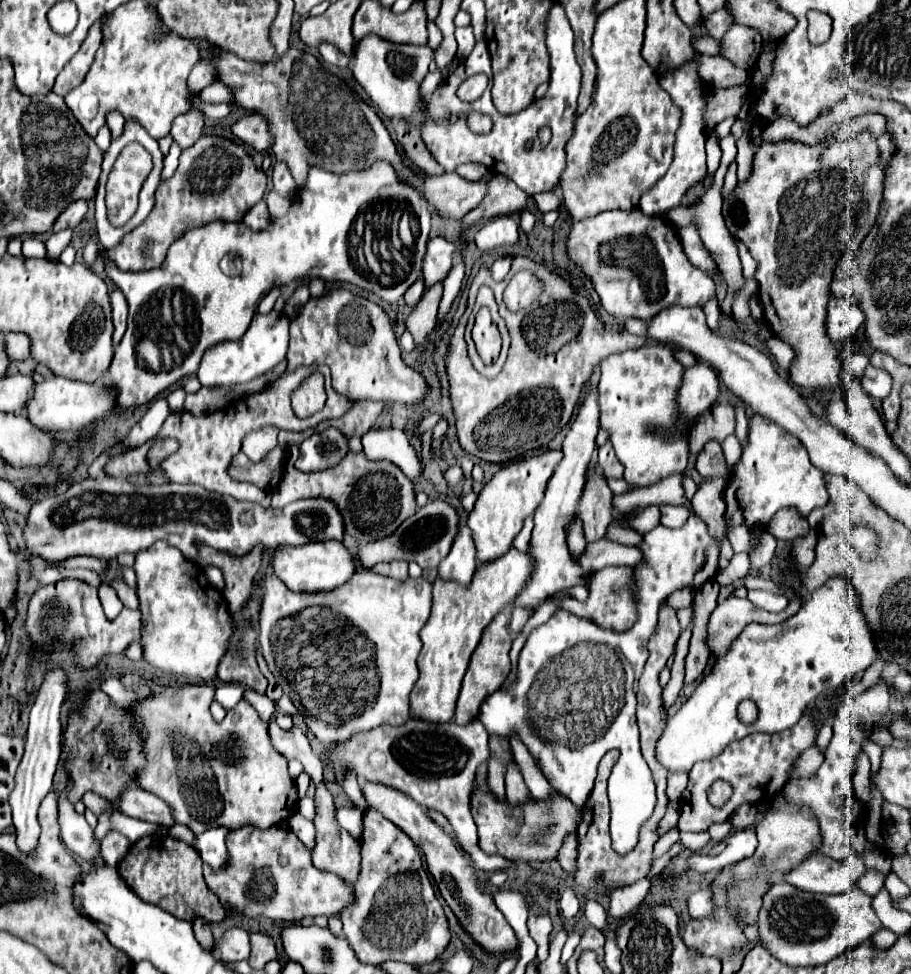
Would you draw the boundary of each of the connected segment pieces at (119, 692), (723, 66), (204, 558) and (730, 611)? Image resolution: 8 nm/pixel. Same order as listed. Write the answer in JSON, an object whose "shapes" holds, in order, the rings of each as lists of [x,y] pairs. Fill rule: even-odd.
{"shapes":[[[[108,677],[108,679],[104,679],[102,683],[100,683],[100,689],[116,703],[116,705],[128,705],[130,701],[134,701],[134,699],[138,699],[138,697],[146,697],[150,691],[146,689],[146,687],[136,687],[136,691],[132,693],[132,691],[126,691],[124,687],[122,687],[122,683],[120,683],[120,679],[116,679],[116,677]]],[[[700,57],[700,67],[698,67],[702,79],[706,79],[710,85],[716,89],[728,89],[742,85],[746,81],[746,71],[736,69],[736,65],[730,65],[726,57]]],[[[200,547],[200,567],[206,569],[210,565],[224,571],[226,589],[224,599],[228,603],[230,613],[240,613],[240,609],[250,601],[252,583],[260,569],[262,561],[262,549],[252,549],[252,553],[246,553],[244,557],[228,557],[228,553],[216,553],[216,549],[204,549]]],[[[802,583],[796,591],[796,595],[790,599],[788,607],[780,613],[768,613],[764,609],[758,609],[748,599],[728,597],[724,603],[720,603],[710,619],[708,619],[708,645],[714,651],[714,655],[726,653],[730,641],[744,629],[748,623],[780,623],[794,615],[802,605]]]]}

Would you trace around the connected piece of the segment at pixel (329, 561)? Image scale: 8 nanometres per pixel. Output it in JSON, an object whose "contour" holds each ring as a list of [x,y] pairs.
{"contour":[[[338,541],[306,543],[300,547],[278,545],[272,553],[272,569],[274,569],[274,575],[294,593],[330,591],[330,589],[346,583],[352,577],[352,573],[356,571],[356,559]]]}

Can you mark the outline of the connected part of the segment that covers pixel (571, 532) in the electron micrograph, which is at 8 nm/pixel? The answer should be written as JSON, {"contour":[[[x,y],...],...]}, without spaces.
{"contour":[[[576,517],[576,521],[568,527],[568,547],[572,553],[580,555],[582,549],[588,545],[586,537],[584,537],[584,529],[582,529],[582,521]]]}

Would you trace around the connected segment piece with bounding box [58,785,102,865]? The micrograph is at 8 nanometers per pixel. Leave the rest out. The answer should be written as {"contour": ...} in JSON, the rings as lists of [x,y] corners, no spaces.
{"contour":[[[66,785],[66,789],[60,795],[60,801],[58,801],[60,837],[72,853],[80,855],[86,863],[94,865],[102,857],[100,841],[94,837],[94,829],[90,829],[84,815],[78,815],[74,811],[72,803],[68,803],[68,799],[66,799],[68,789],[70,789],[70,785]]]}

